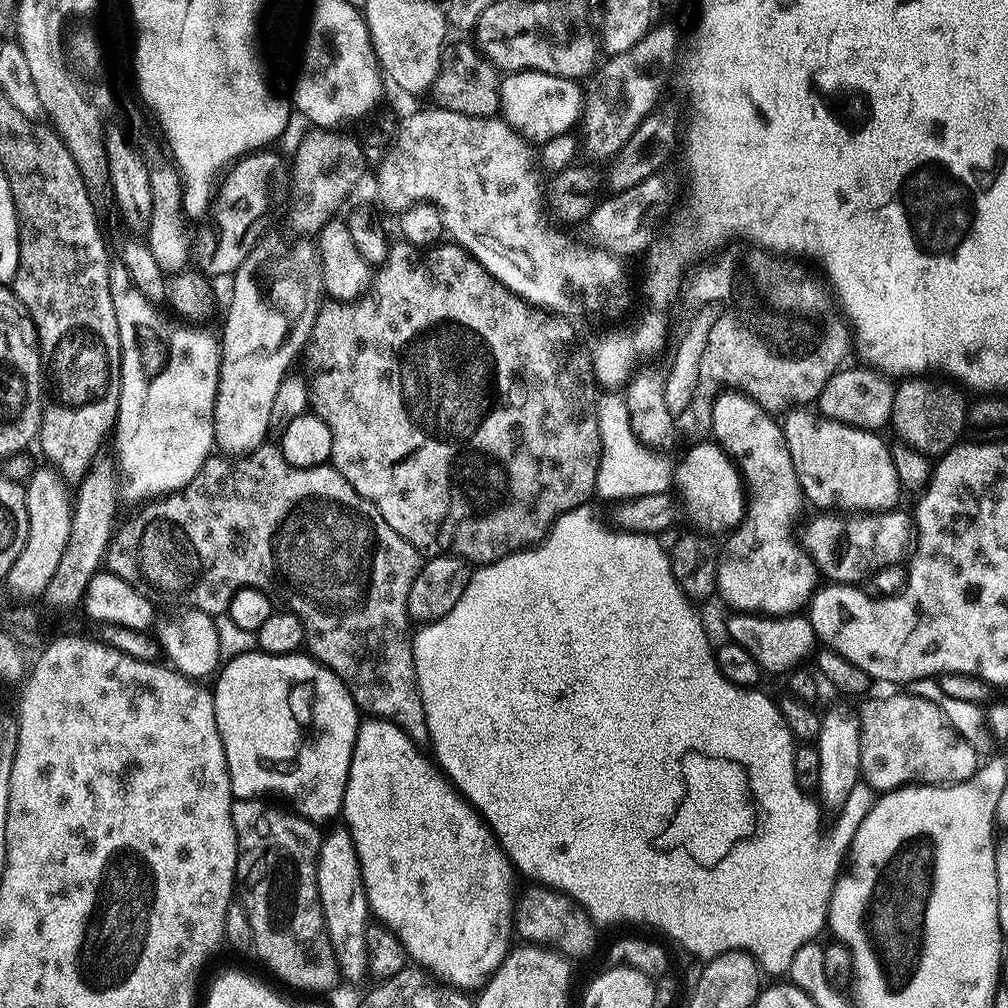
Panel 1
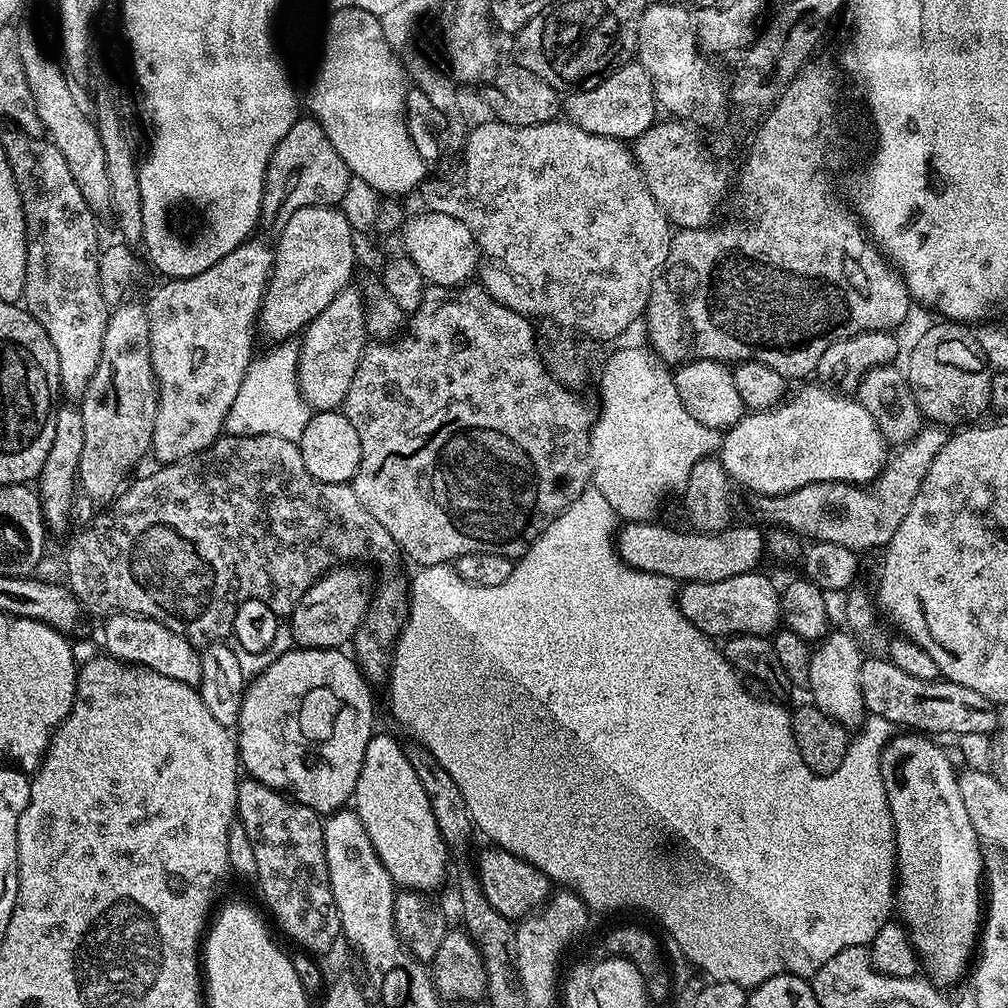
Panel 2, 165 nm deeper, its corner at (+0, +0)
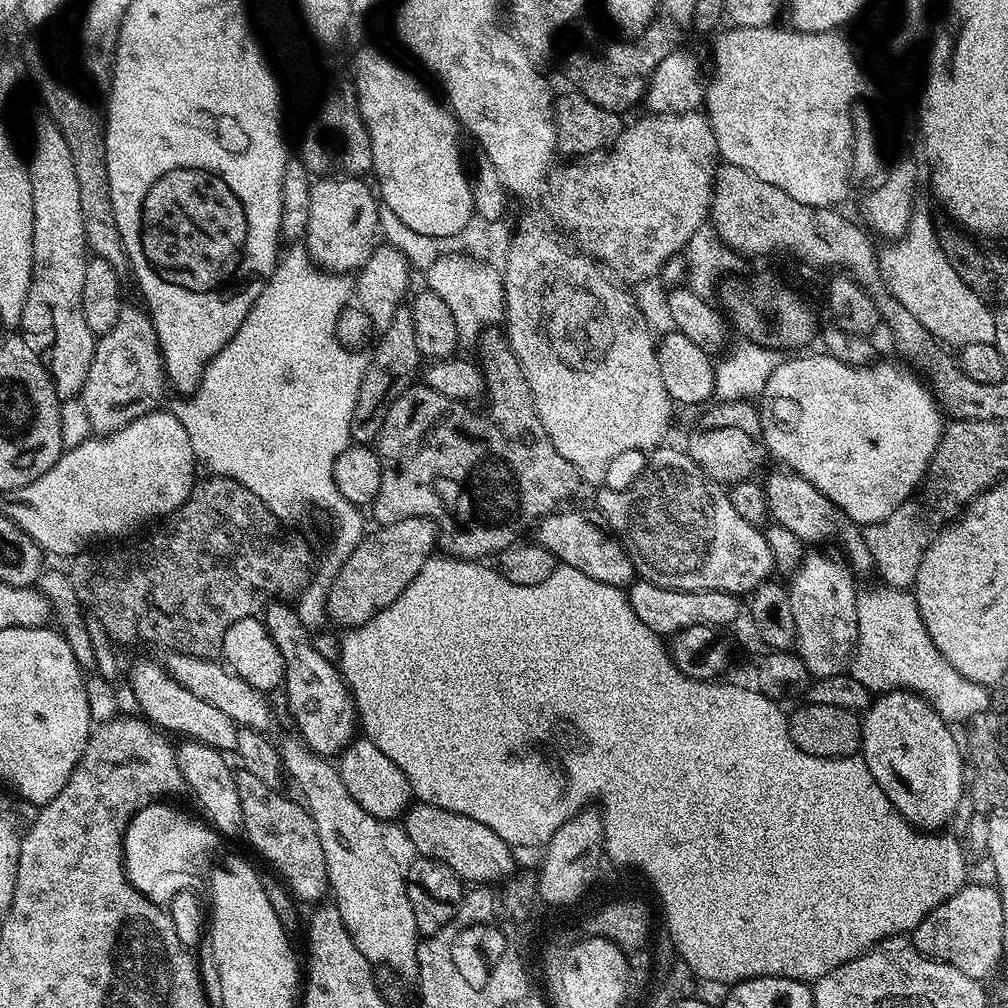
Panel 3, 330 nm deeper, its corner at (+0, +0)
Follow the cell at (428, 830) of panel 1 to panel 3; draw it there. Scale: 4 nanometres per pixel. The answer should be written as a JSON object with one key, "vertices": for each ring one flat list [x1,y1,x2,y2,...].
{"vertices":[[367,738,353,739,344,749,338,760,338,771,346,790,350,790,358,806,362,806,362,810,366,810,381,822,396,819,399,821,413,803,414,791,408,775,396,765,395,760,388,758]]}

